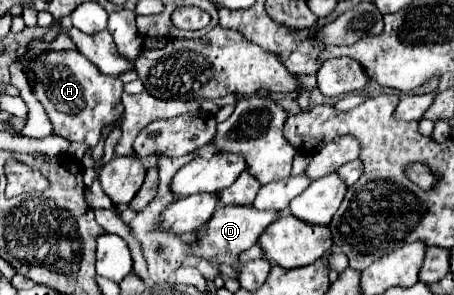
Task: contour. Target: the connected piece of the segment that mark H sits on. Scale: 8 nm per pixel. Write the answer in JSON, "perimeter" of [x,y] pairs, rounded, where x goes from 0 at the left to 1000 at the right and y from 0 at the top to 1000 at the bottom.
{"perimeter":[[[172,176],[88,183],[70,210],[70,244],[84,264],[75,319],[110,393],[119,447],[154,481],[181,481],[194,502],[207,502],[220,475],[225,434],[269,393],[269,271],[220,251],[220,237],[211,237],[211,224],[203,224],[203,210],[194,210],[194,197],[176,190]]]}

